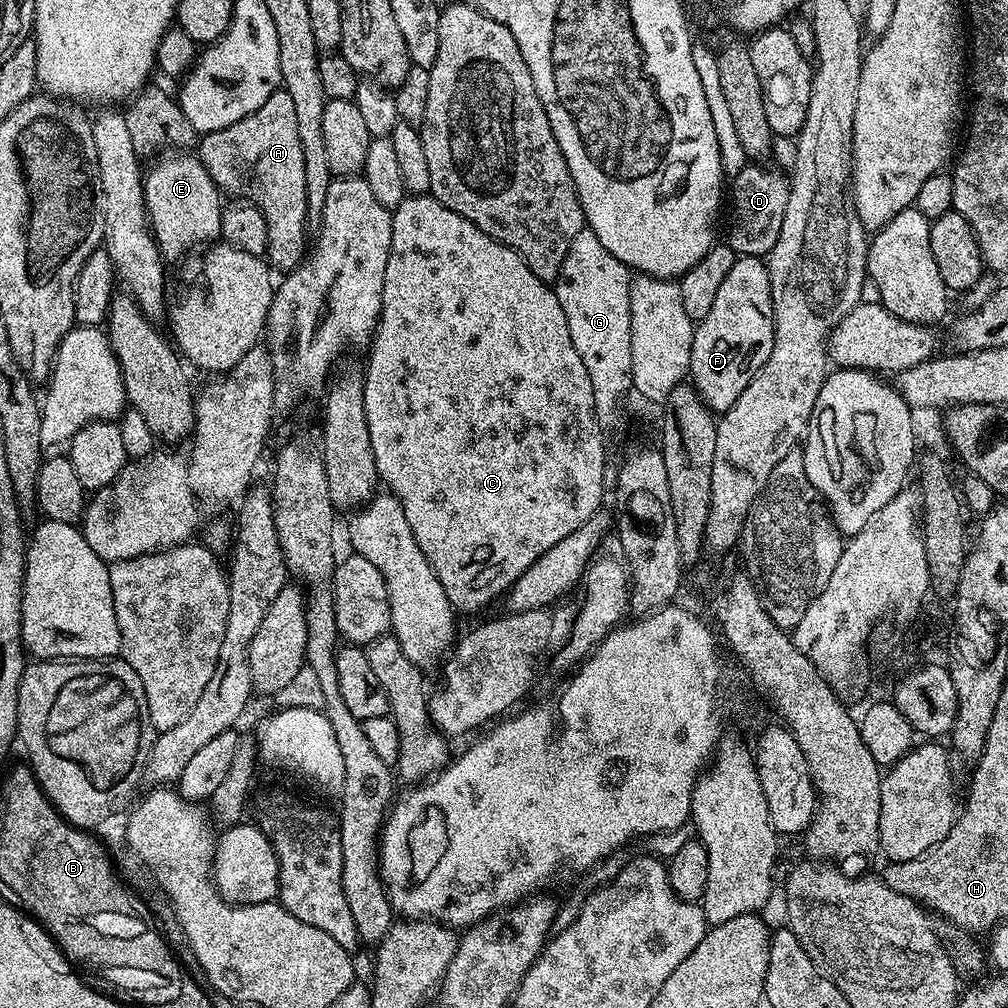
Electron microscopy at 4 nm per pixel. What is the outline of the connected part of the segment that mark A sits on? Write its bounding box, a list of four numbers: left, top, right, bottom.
[198,90,310,273]

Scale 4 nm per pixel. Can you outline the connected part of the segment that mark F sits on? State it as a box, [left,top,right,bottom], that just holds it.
[688,255,774,414]

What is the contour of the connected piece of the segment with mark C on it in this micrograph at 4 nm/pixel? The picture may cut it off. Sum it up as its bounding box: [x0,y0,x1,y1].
[364,194,608,612]

